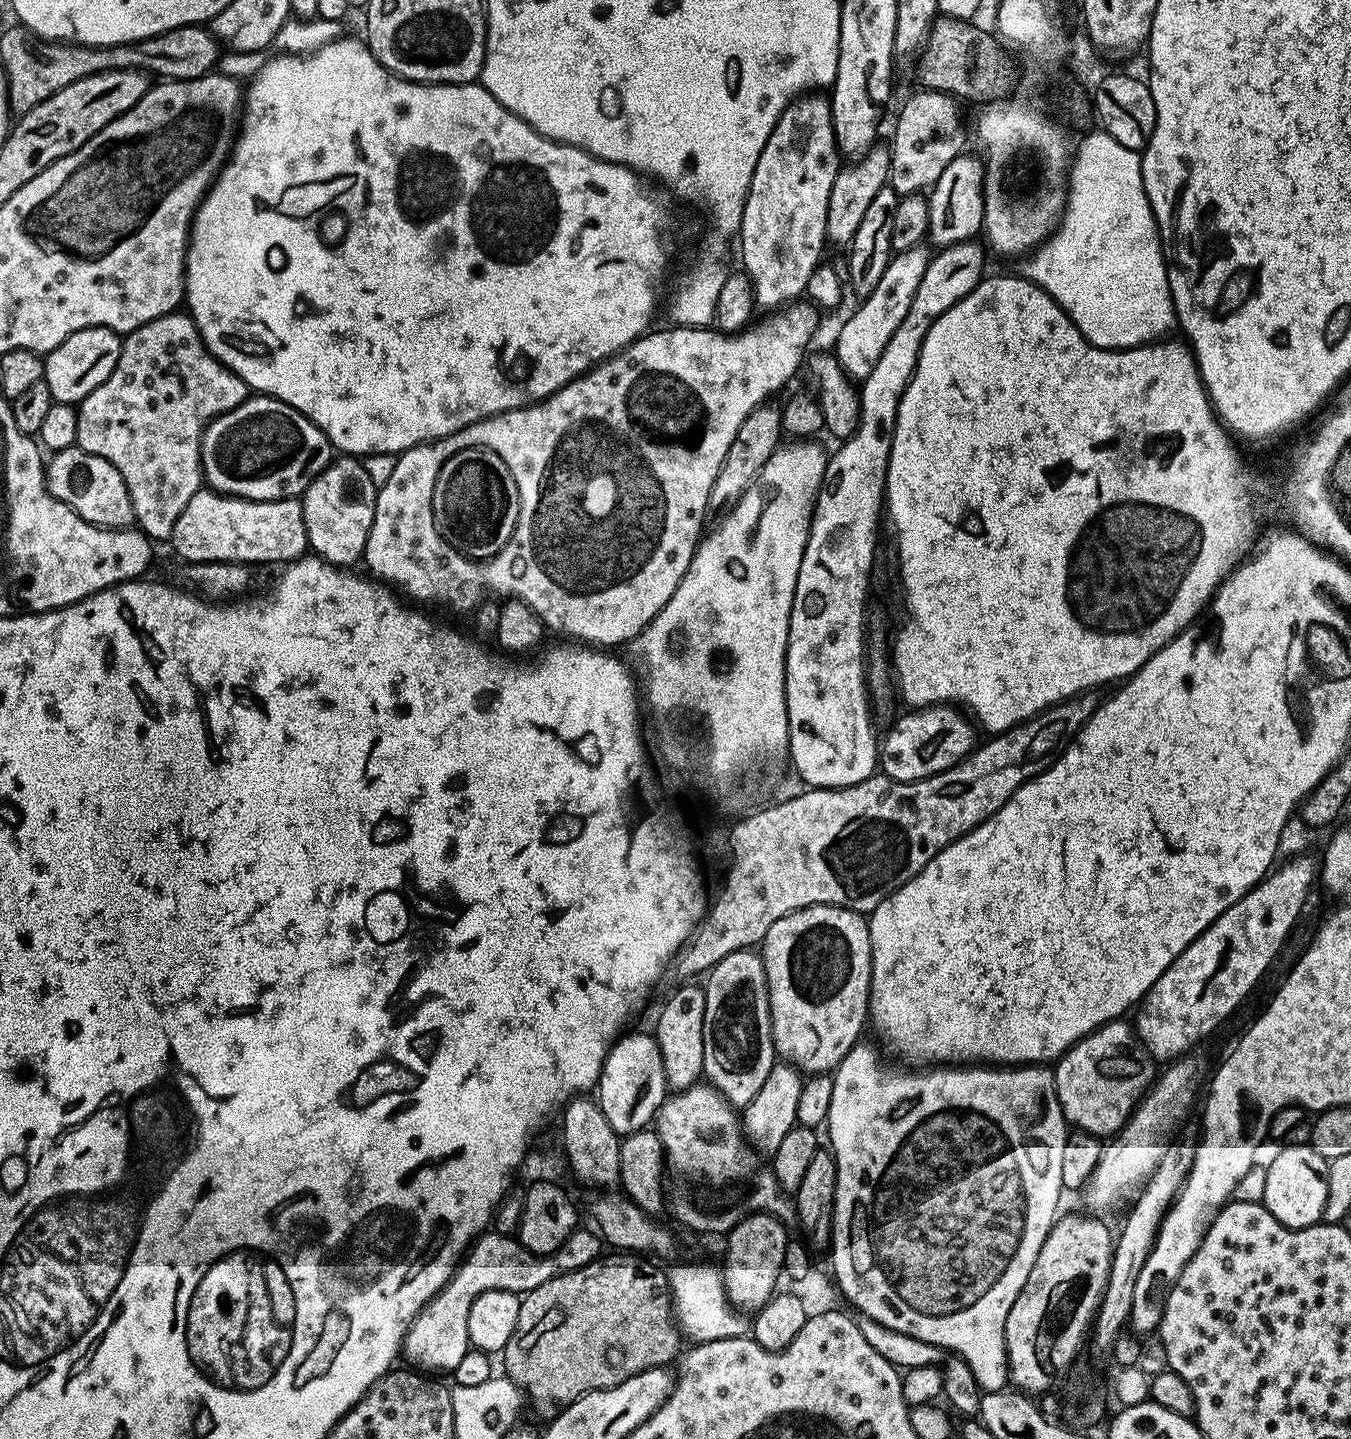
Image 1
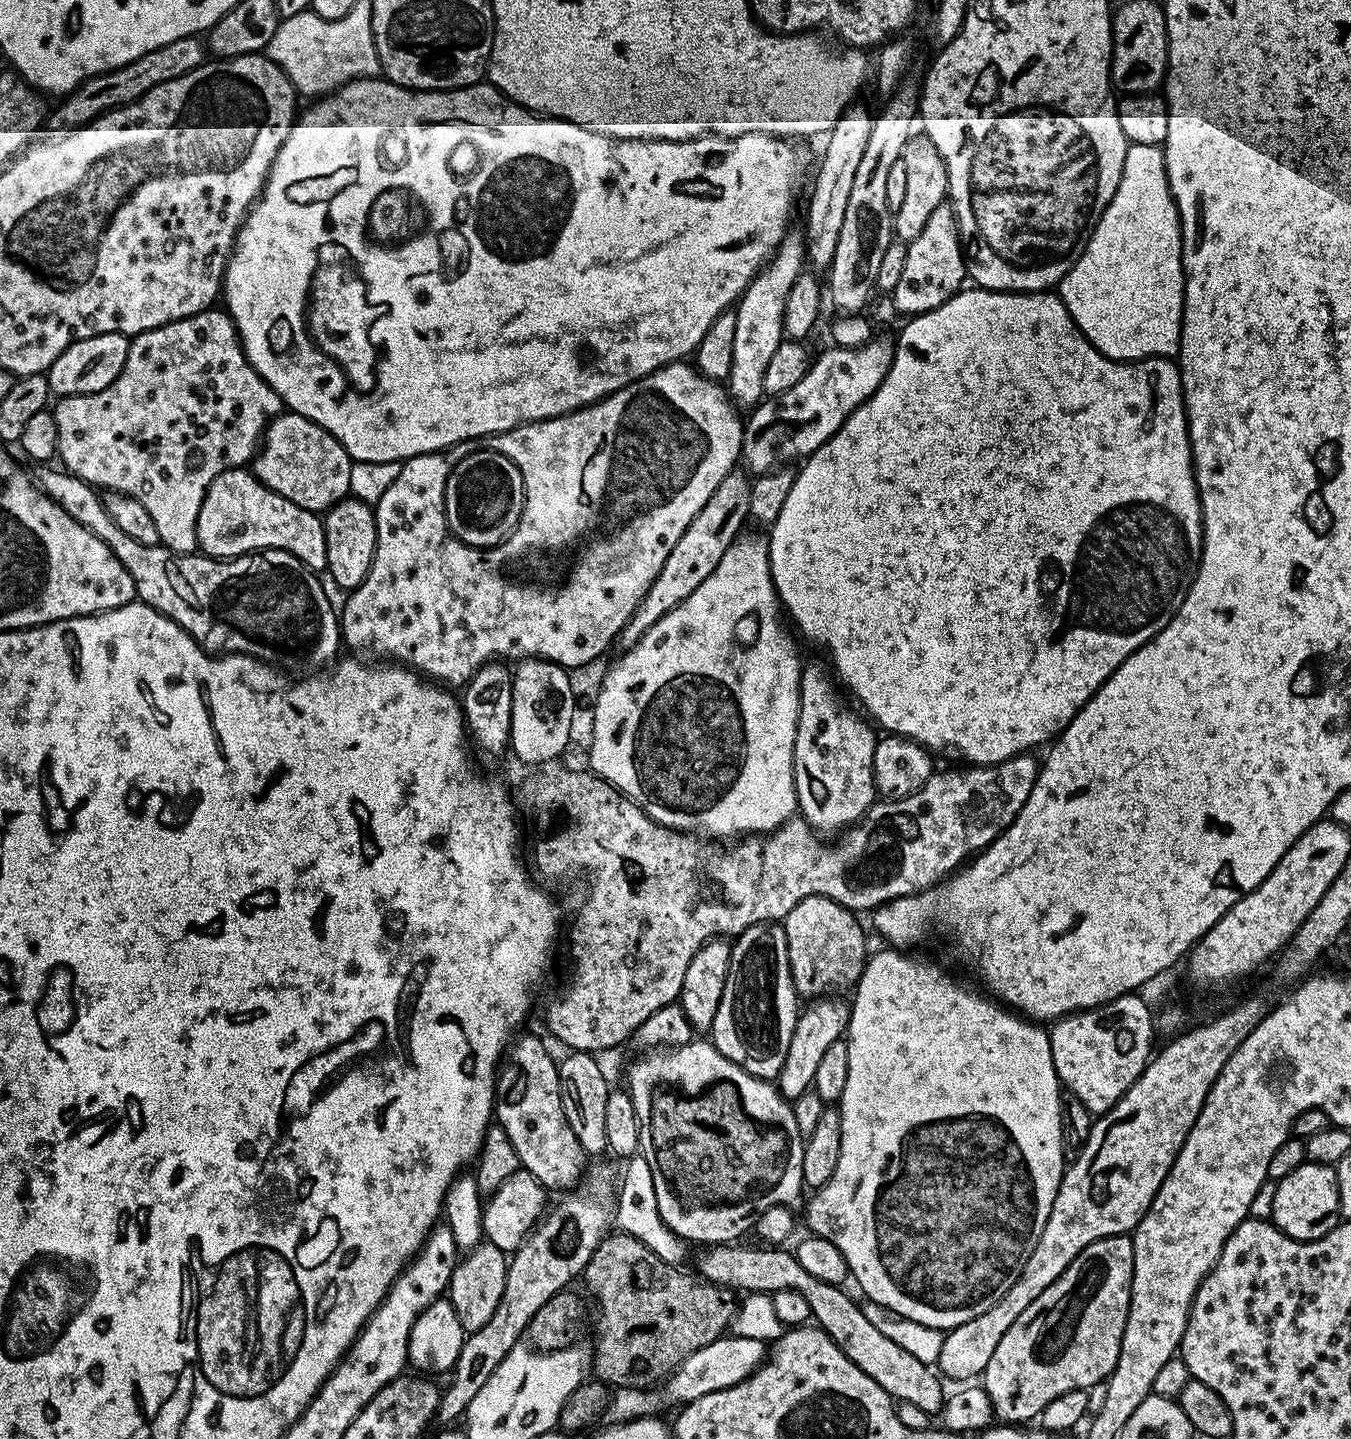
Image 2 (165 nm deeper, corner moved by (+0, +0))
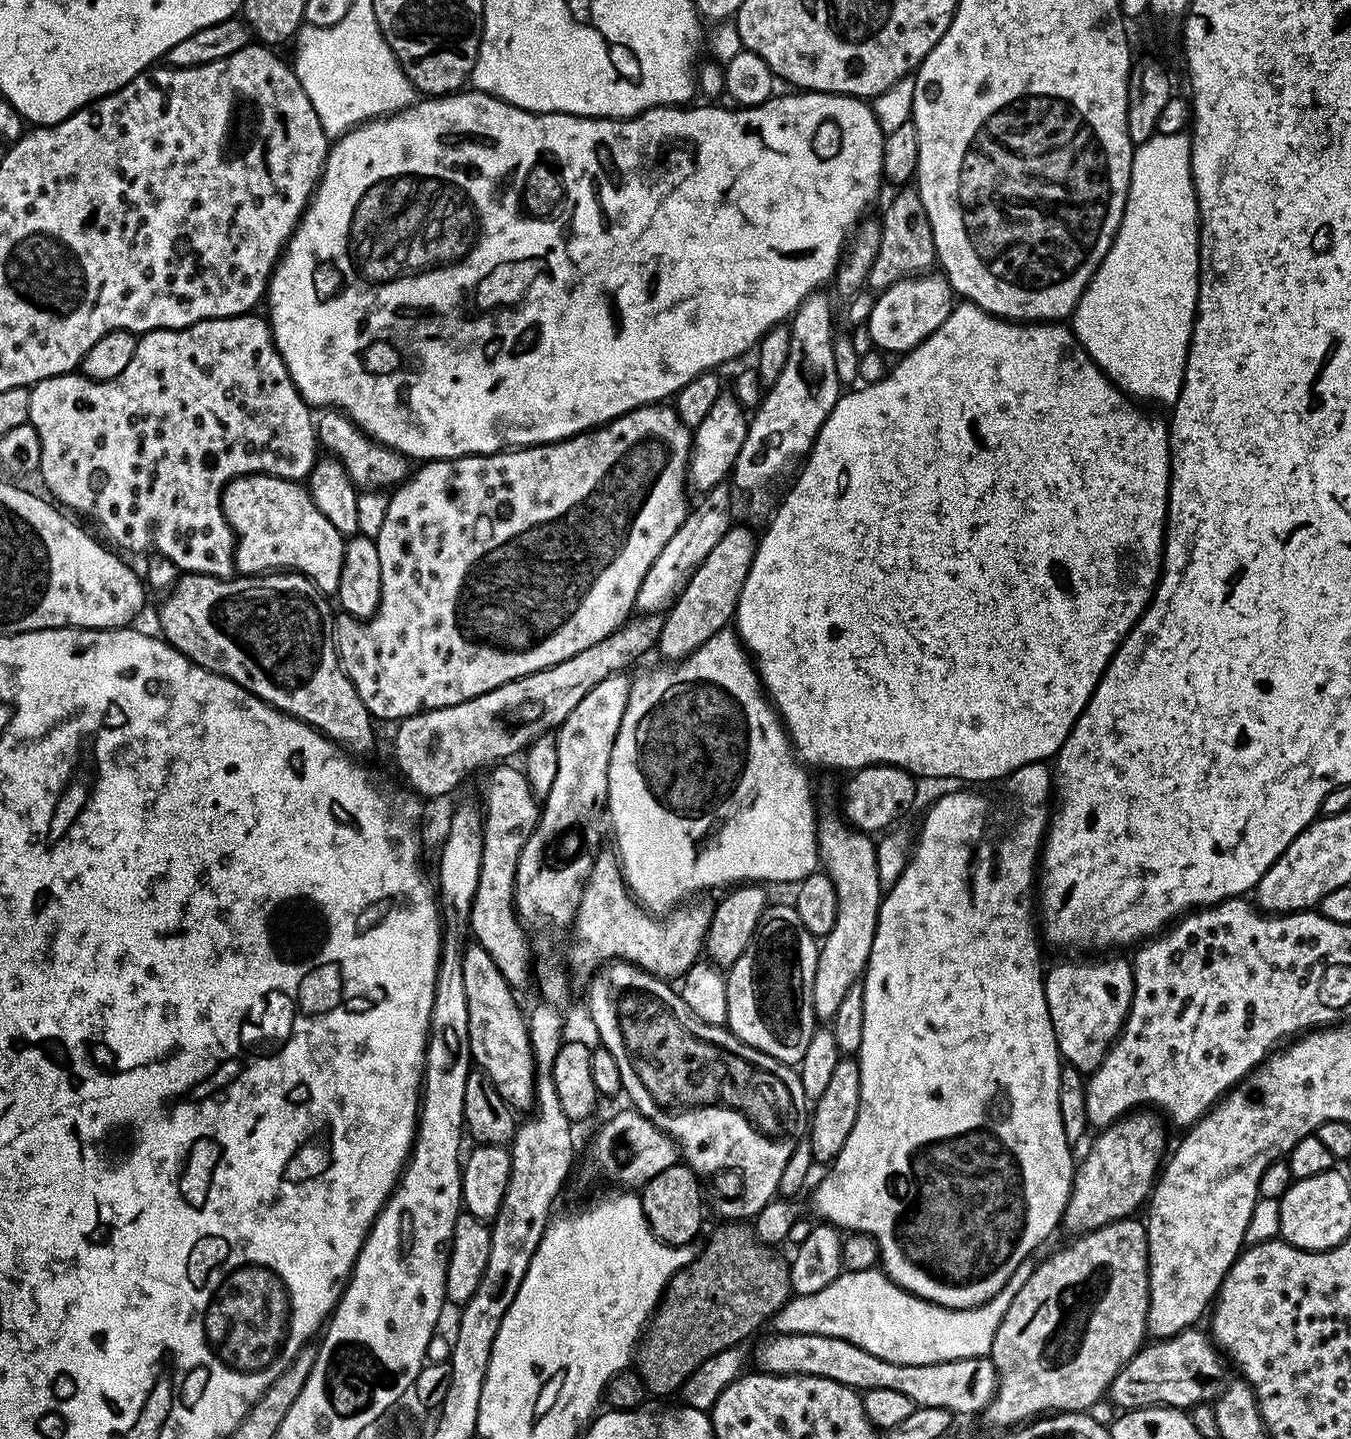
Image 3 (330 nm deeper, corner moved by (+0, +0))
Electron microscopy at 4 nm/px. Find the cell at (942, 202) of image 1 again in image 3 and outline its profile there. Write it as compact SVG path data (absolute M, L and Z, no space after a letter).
M929 270L919 276L907 276L904 280L894 282L889 288L876 296L874 310L866 325L868 336L872 339L871 347L881 353L896 352L903 354L914 350L946 318L954 307L954 293L947 276L936 270Z

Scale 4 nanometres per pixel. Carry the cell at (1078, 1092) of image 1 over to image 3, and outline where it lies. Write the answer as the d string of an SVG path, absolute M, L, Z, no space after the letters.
M1116 956L1113 960L1064 960L1051 969L1047 969L1044 978L1046 1006L1050 1010L1050 1022L1054 1026L1056 1045L1065 1065L1074 1067L1081 1074L1090 1074L1107 1054L1113 1040L1120 1035L1124 1020L1132 1005L1134 994L1134 974L1127 959Z

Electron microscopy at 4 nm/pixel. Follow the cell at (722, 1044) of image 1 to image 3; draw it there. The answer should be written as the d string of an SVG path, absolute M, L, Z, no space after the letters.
M769 903L764 909L762 918L758 922L758 926L754 930L754 938L750 938L750 946L746 946L746 950L742 950L742 958L738 958L738 962L734 962L732 967L727 969L726 983L726 1010L728 1018L726 1027L729 1032L733 1032L735 1036L746 1046L750 1046L754 1050L758 1050L762 1054L766 1054L770 1058L774 1058L783 1064L799 1065L802 1054L806 1054L806 1046L810 1046L810 1038L815 1034L818 1027L818 1021L814 1010L812 1009L812 991L814 990L814 970L818 966L818 940L810 934L810 930L806 930L806 926L802 926L802 918L798 918L798 910L791 904Z

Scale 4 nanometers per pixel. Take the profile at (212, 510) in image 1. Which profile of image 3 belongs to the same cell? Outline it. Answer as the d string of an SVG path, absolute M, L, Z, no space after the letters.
M267 474L238 476L224 488L220 505L236 535L236 572L239 575L258 576L287 570L305 576L319 592L336 593L342 578L346 536L334 530L334 522L318 510L303 483Z

